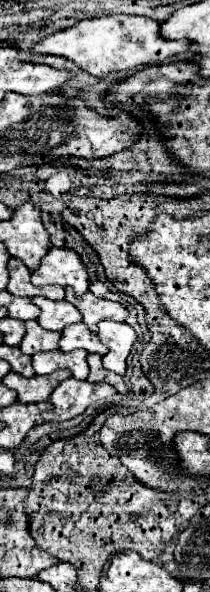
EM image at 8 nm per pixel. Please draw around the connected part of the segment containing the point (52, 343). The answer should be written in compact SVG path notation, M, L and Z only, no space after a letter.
M26 321L26 337L20 343L20 351L24 355L34 355L40 351L54 351L58 349L60 333L44 331L38 321Z

